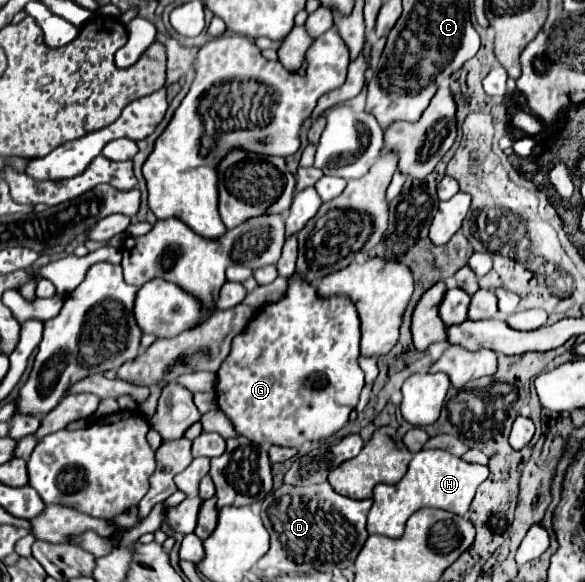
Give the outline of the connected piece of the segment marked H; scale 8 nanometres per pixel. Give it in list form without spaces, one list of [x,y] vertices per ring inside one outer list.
[[[423,449],[413,455],[405,477],[397,485],[377,485],[373,495],[373,507],[367,517],[369,535],[385,535],[397,539],[403,535],[405,521],[423,507],[437,507],[455,515],[465,515],[475,497],[477,487],[489,477],[485,465],[473,465],[461,457],[441,449]]]

